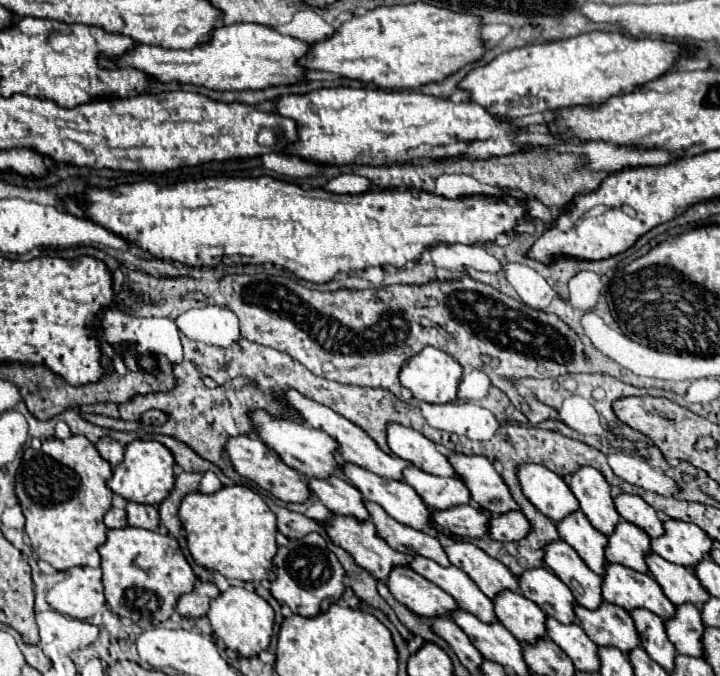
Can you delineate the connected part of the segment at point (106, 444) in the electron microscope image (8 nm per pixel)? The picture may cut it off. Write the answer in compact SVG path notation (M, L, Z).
M103 436L99 438L99 442L95 444L99 454L111 464L111 466L117 466L121 460L123 460L123 452L125 452L125 446L119 444L117 440L113 440L111 436Z

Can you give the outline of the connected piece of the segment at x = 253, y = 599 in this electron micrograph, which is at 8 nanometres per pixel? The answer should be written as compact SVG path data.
M231 586L227 592L219 594L207 612L215 636L219 636L229 650L235 650L239 656L257 656L265 650L273 636L273 608L259 594L249 592L243 586Z

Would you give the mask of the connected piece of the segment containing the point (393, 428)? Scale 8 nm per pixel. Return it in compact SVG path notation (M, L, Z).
M389 424L387 440L395 456L411 460L411 464L421 468L423 472L429 472L435 476L453 476L453 478L459 476L451 466L449 458L443 456L437 450L435 442L425 438L421 432L401 424Z

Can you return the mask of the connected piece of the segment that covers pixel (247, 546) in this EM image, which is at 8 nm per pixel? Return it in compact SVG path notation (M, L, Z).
M235 484L223 486L213 494L191 492L179 506L179 520L187 532L189 552L197 564L221 572L227 580L275 580L273 556L277 552L277 516L251 488Z

